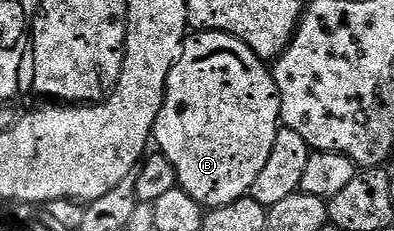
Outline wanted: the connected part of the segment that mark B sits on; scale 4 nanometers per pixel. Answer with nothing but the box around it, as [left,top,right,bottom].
[152,31,282,209]

